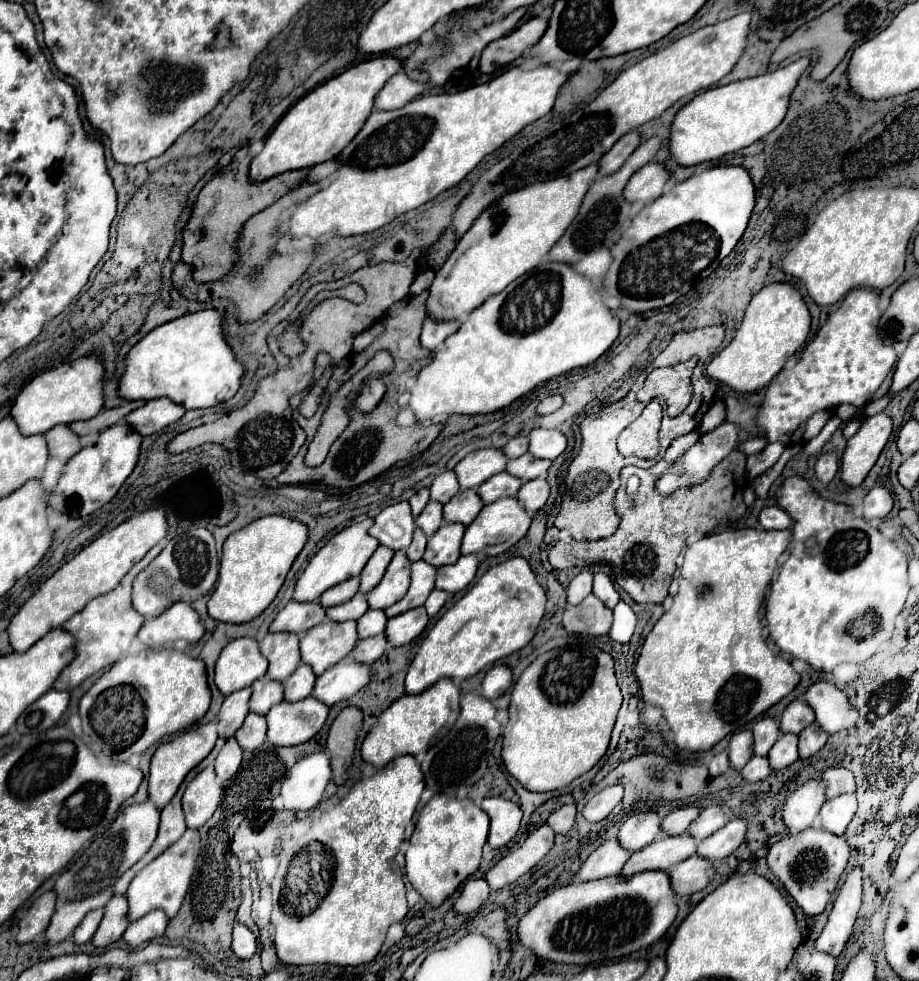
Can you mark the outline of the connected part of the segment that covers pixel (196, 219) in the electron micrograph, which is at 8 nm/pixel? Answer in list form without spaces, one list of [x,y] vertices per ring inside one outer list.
[[[242,147],[230,165],[220,169],[200,191],[198,201],[194,205],[194,213],[184,231],[184,249],[182,261],[194,265],[194,279],[200,283],[222,279],[236,263],[236,245],[240,239],[240,231],[244,223],[266,209],[270,203],[284,197],[288,191],[300,187],[300,181],[288,181],[288,173],[274,175],[262,183],[254,183],[248,179],[252,155],[250,147]]]

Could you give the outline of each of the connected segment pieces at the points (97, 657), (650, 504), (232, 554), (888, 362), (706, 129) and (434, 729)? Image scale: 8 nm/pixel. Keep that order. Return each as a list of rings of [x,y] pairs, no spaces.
[[[154,547],[152,551],[148,551],[148,555],[140,563],[136,563],[136,567],[132,567],[132,571],[120,581],[120,585],[116,589],[112,589],[108,595],[100,595],[98,599],[92,599],[92,603],[88,603],[88,607],[84,607],[84,611],[80,611],[80,615],[74,615],[72,619],[68,619],[68,623],[64,623],[62,629],[70,631],[76,637],[76,657],[60,673],[60,677],[54,683],[54,689],[58,689],[58,691],[72,691],[86,677],[94,675],[96,671],[100,671],[104,667],[110,667],[112,663],[116,663],[120,657],[124,657],[128,653],[128,649],[132,645],[132,639],[136,637],[136,633],[140,631],[142,623],[146,621],[132,607],[132,599],[130,599],[130,595],[132,595],[132,581],[152,559],[158,557],[160,551],[162,551],[162,547]]]
[[[734,459],[730,469],[714,469],[710,479],[700,483],[700,487],[688,487],[688,491],[676,491],[676,495],[656,495],[656,491],[648,489],[628,499],[626,491],[620,489],[616,495],[616,507],[622,517],[620,527],[606,539],[598,541],[558,541],[550,553],[548,561],[554,569],[568,569],[568,567],[584,567],[592,563],[604,563],[612,569],[614,581],[636,601],[636,603],[662,603],[668,597],[668,587],[672,581],[672,573],[676,569],[676,557],[680,555],[686,541],[694,535],[708,535],[718,523],[722,521],[736,521],[746,513],[746,505],[742,501],[742,491],[748,485],[746,479],[746,459]]]
[[[282,515],[260,517],[232,533],[224,543],[220,575],[212,597],[208,599],[208,615],[226,623],[246,623],[258,617],[278,595],[286,573],[302,551],[306,539],[308,527],[302,521]]]
[[[854,289],[846,295],[846,299],[842,301],[840,309],[834,311],[826,325],[818,331],[818,335],[814,337],[814,341],[804,348],[804,353],[800,355],[800,361],[796,363],[794,369],[782,369],[774,381],[770,383],[768,391],[766,391],[766,399],[762,403],[760,415],[758,415],[758,425],[764,429],[768,441],[796,441],[800,437],[800,433],[804,433],[804,423],[810,415],[814,415],[820,409],[828,409],[828,407],[836,407],[840,403],[850,403],[858,409],[866,407],[874,393],[878,391],[878,387],[882,385],[882,381],[886,379],[886,375],[890,373],[890,369],[896,363],[896,351],[890,345],[882,343],[880,337],[880,329],[878,329],[878,321],[880,321],[880,295],[872,289]]]
[[[802,57],[772,73],[712,87],[696,95],[688,105],[684,105],[678,111],[672,123],[672,135],[670,135],[672,157],[680,165],[688,167],[702,161],[718,159],[726,153],[734,153],[766,137],[784,121],[790,95],[796,89],[800,75],[806,71],[810,61],[812,61],[810,57]]]
[[[438,679],[432,687],[418,695],[402,695],[396,699],[376,721],[362,743],[362,759],[372,763],[374,767],[384,767],[388,761],[400,755],[418,755],[428,749],[430,739],[438,733],[438,729],[452,715],[452,701],[458,699],[458,689],[452,679]]]

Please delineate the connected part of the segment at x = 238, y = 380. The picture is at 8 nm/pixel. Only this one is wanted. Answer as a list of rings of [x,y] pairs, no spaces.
[[[204,309],[168,321],[142,337],[126,357],[126,371],[120,379],[120,397],[126,401],[168,397],[186,409],[214,407],[236,395],[244,379],[244,365],[226,341],[224,313]]]

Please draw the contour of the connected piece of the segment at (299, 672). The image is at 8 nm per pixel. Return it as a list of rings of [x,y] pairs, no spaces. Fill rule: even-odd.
[[[302,663],[292,673],[292,677],[288,679],[288,685],[284,683],[284,699],[288,699],[290,703],[294,703],[294,701],[300,701],[300,699],[312,695],[314,681],[316,681],[316,675],[314,675],[312,667],[308,667],[308,665]]]

